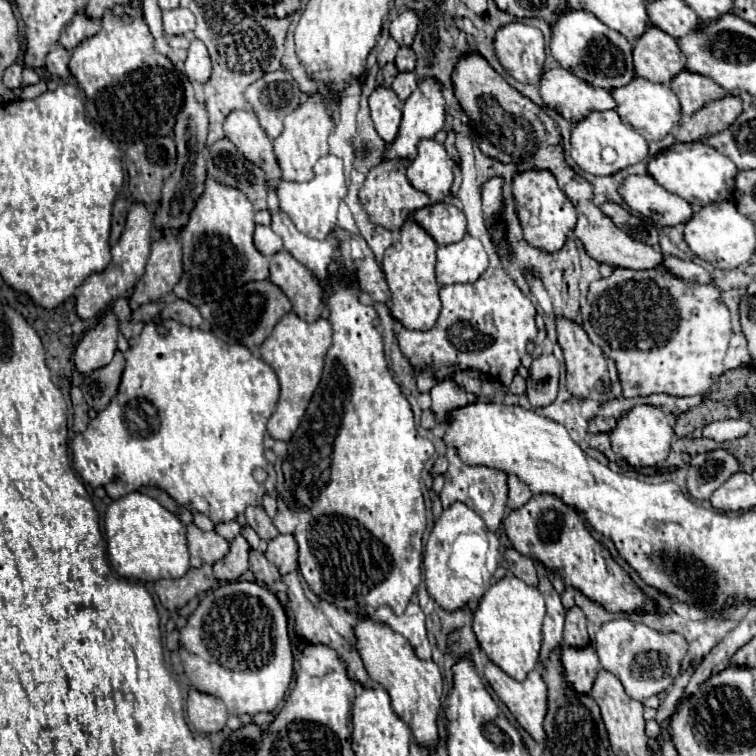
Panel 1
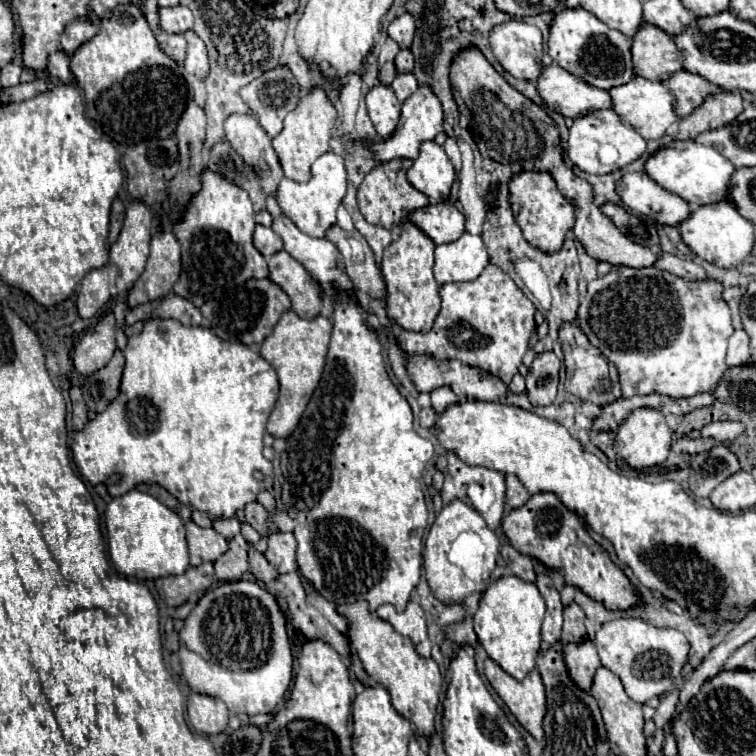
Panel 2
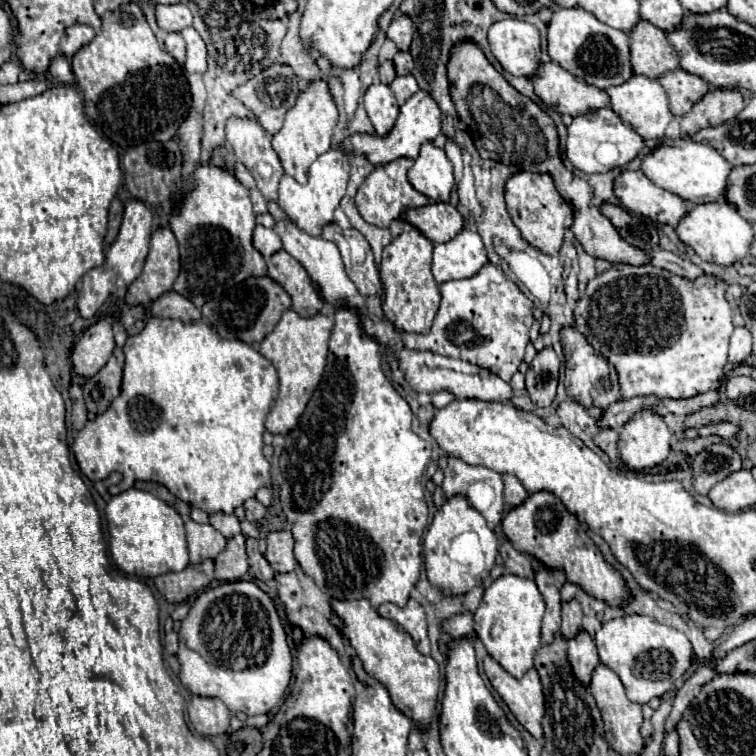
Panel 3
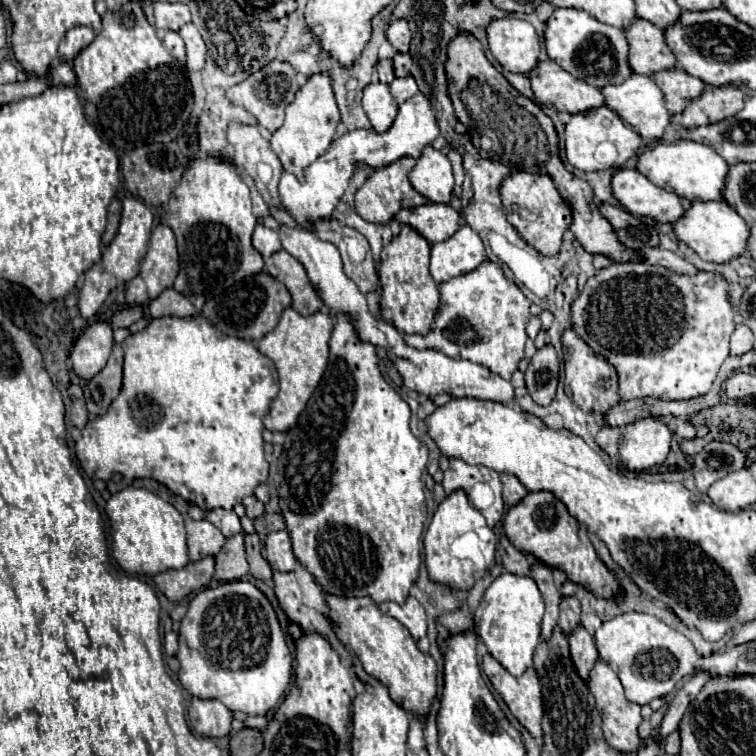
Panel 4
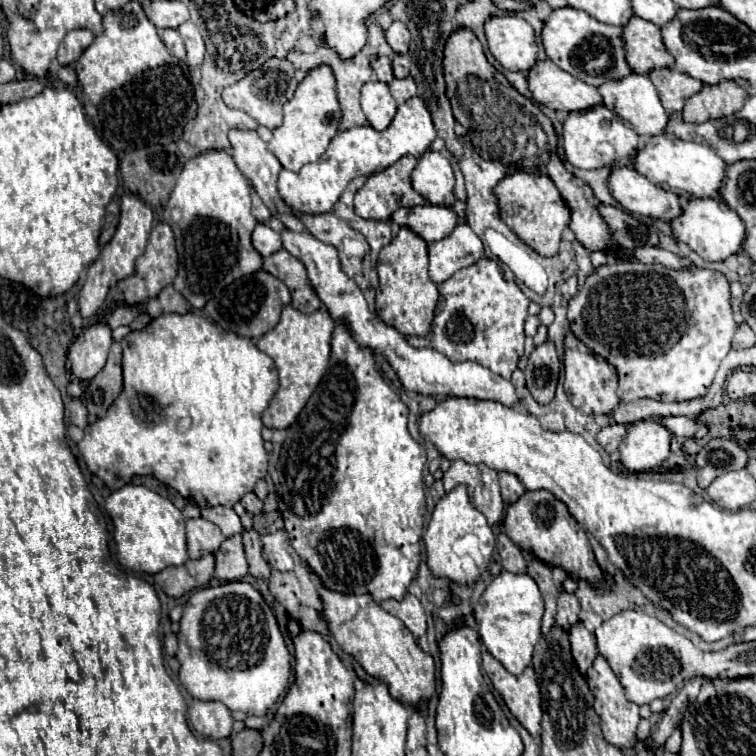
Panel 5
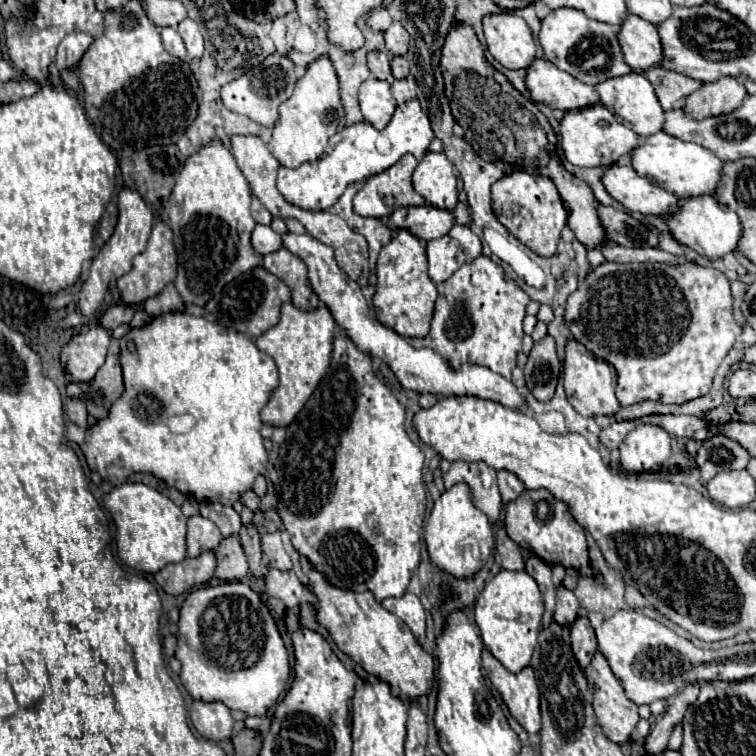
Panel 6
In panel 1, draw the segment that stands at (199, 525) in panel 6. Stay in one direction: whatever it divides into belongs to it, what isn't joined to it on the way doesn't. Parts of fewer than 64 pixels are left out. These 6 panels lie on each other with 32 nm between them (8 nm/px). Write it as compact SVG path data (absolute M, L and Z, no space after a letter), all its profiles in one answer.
M194 524L188 526L188 550L192 568L222 560L228 554L228 548L230 544L216 532L202 532Z

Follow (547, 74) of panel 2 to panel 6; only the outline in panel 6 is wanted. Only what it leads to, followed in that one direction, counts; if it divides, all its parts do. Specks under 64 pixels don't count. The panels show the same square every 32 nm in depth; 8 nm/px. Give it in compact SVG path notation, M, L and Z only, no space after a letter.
M534 60L526 70L526 86L534 102L546 104L558 110L588 108L588 104L598 104L600 96L594 86L588 86L568 72L556 68L550 60Z

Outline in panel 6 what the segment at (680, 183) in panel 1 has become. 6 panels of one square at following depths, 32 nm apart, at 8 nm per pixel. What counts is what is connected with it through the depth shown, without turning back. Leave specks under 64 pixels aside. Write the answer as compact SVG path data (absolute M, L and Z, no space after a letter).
M658 132L654 136L648 136L644 144L634 148L632 152L632 166L634 170L648 178L650 182L662 186L664 190L676 194L678 198L686 200L692 196L714 196L720 176L722 176L722 166L724 162L718 156L712 156L708 148L694 144L694 142L684 142L680 138L668 136L666 132Z

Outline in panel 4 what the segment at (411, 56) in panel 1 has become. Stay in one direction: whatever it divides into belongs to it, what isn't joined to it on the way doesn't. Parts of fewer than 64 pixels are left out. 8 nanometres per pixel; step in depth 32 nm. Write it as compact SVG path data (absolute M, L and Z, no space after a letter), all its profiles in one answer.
M396 54L394 58L392 58L392 62L394 62L394 72L396 72L396 76L408 76L410 74L410 68L412 68L412 58L410 58L410 54Z

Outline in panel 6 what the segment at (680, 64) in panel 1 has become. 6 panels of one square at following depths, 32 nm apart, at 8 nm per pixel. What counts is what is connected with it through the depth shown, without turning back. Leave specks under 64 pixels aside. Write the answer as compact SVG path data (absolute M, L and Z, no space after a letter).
M630 14L620 28L618 40L624 52L624 60L634 72L642 74L652 66L664 64L660 34L652 22Z

